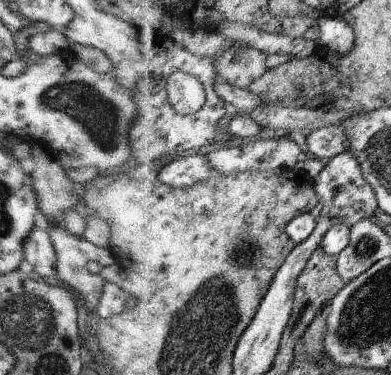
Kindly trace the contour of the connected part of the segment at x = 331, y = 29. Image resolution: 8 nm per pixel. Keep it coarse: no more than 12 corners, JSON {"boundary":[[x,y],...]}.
{"boundary":[[322,17],[319,42],[348,54],[356,32],[345,17]]}

